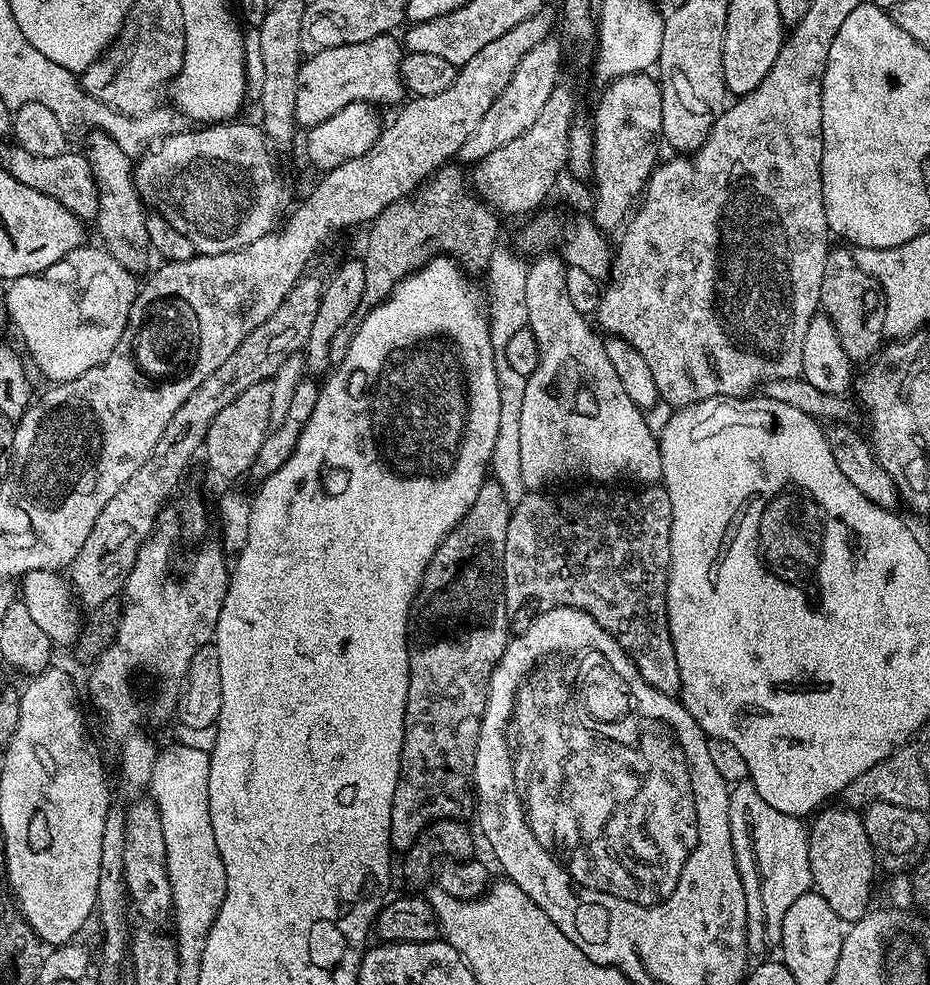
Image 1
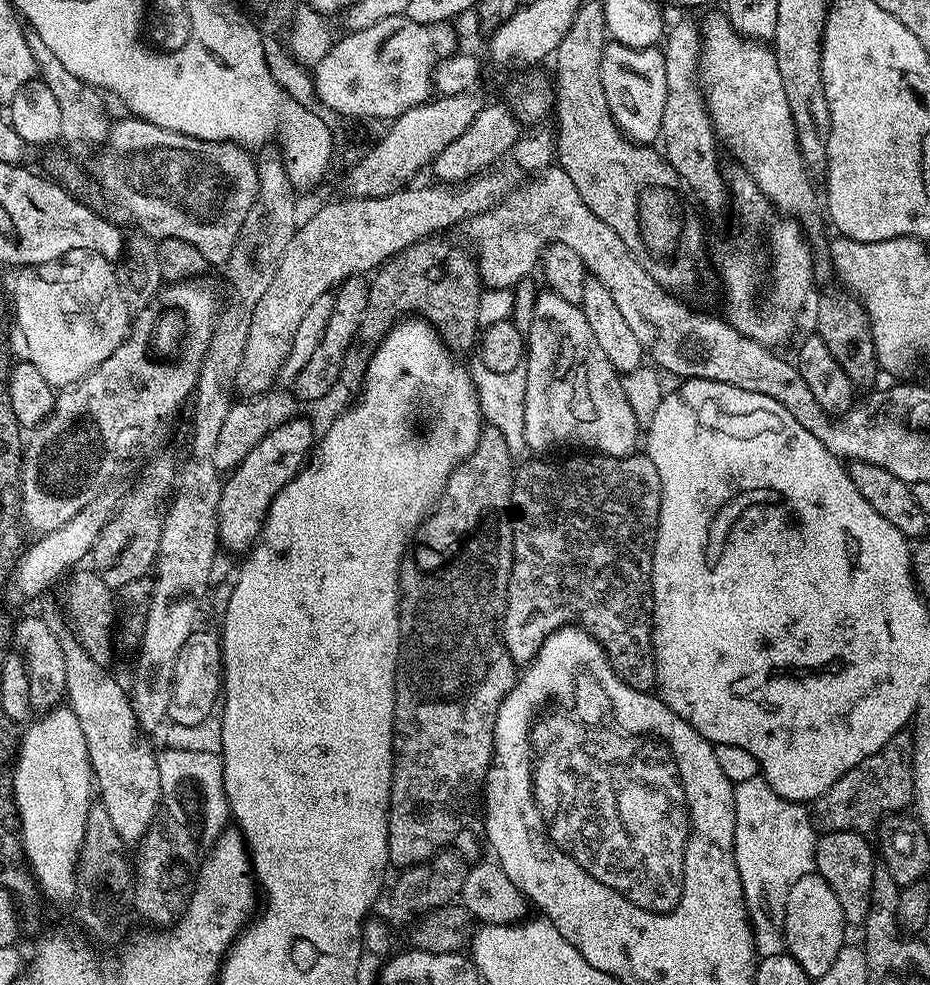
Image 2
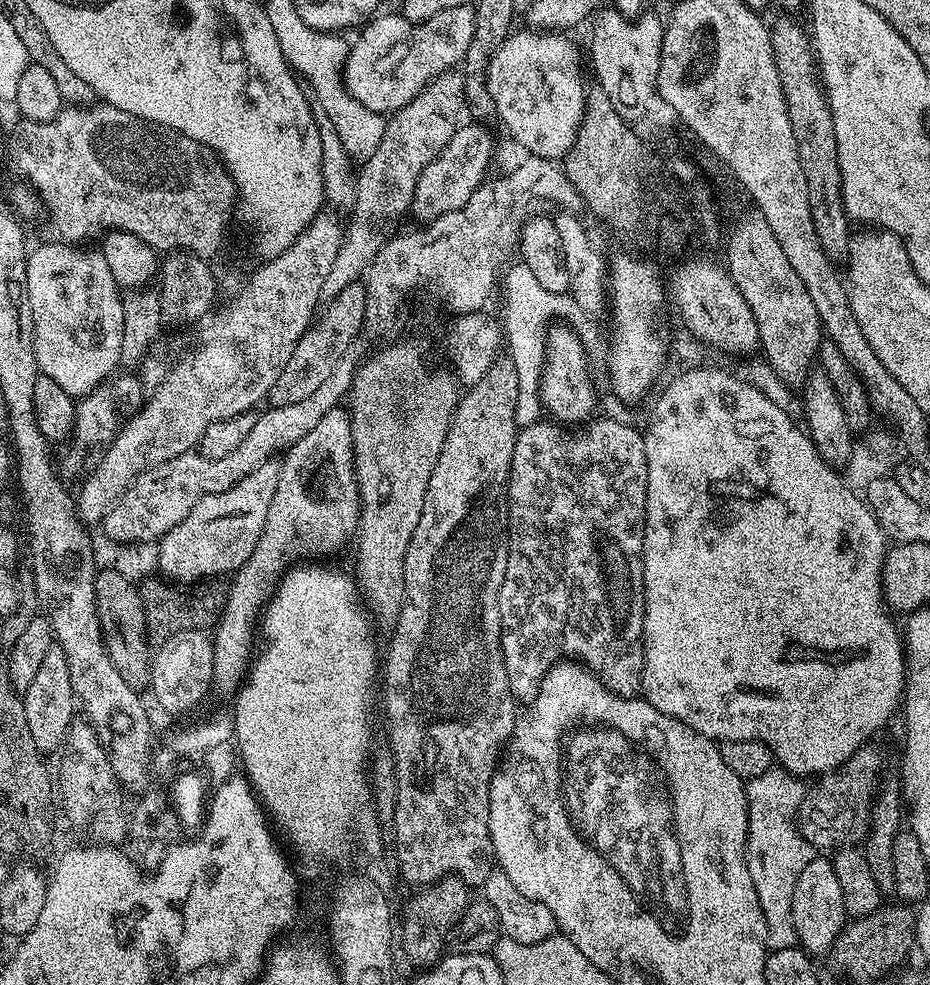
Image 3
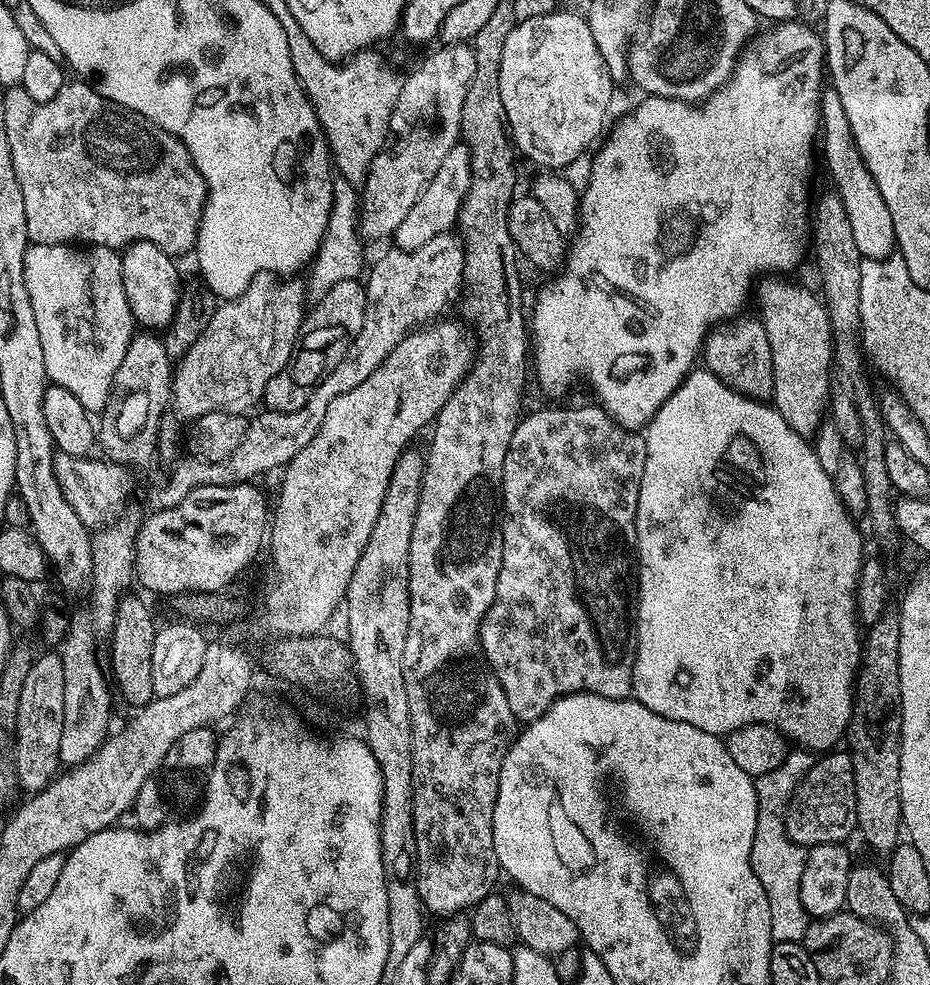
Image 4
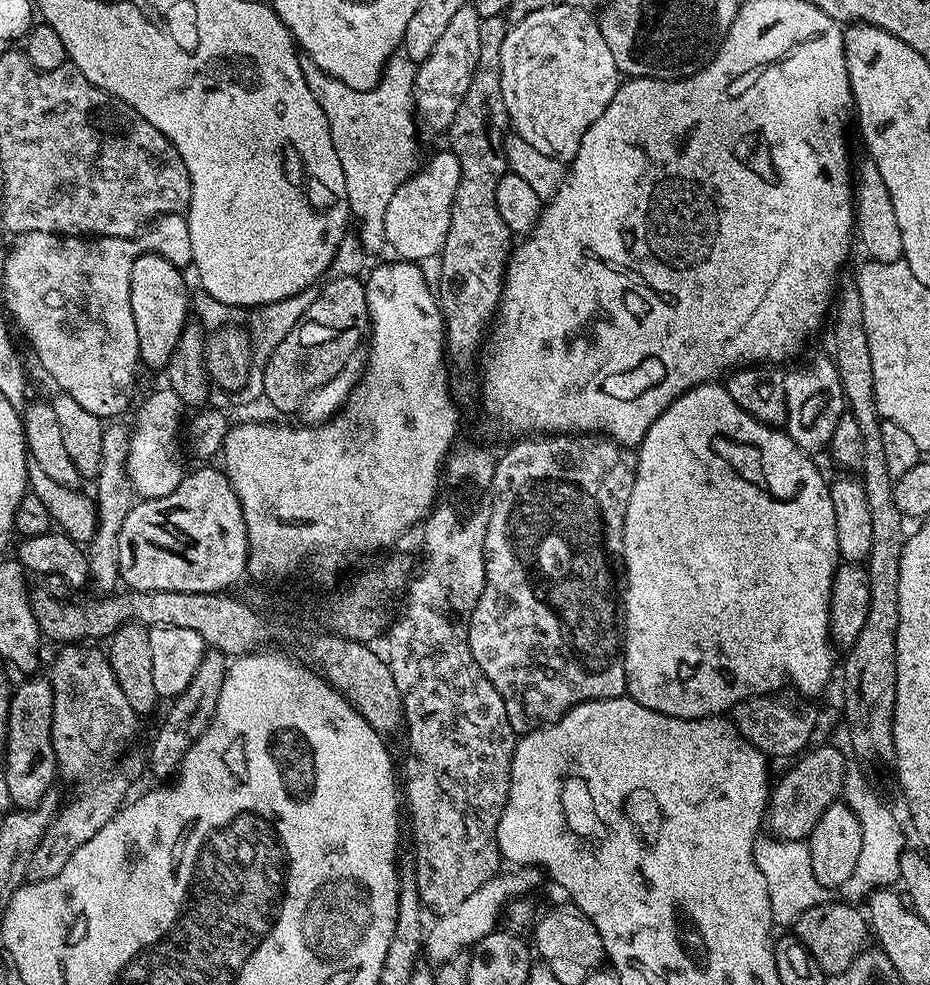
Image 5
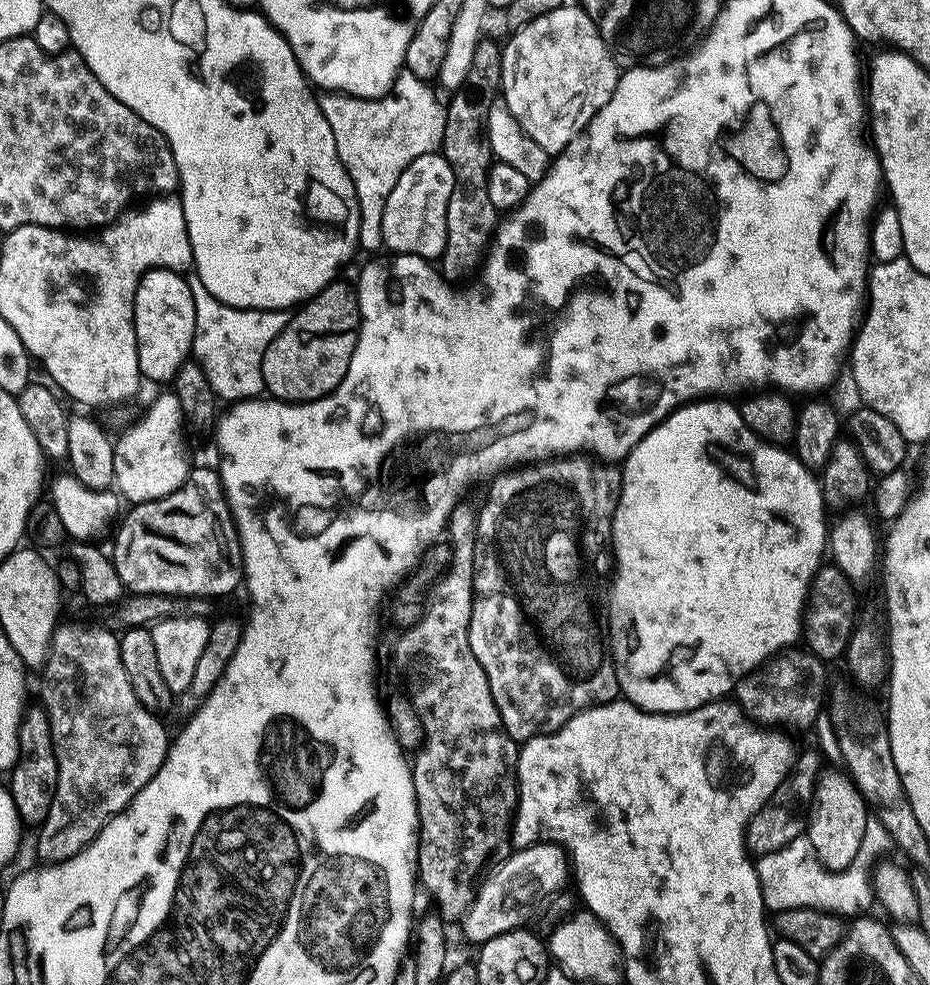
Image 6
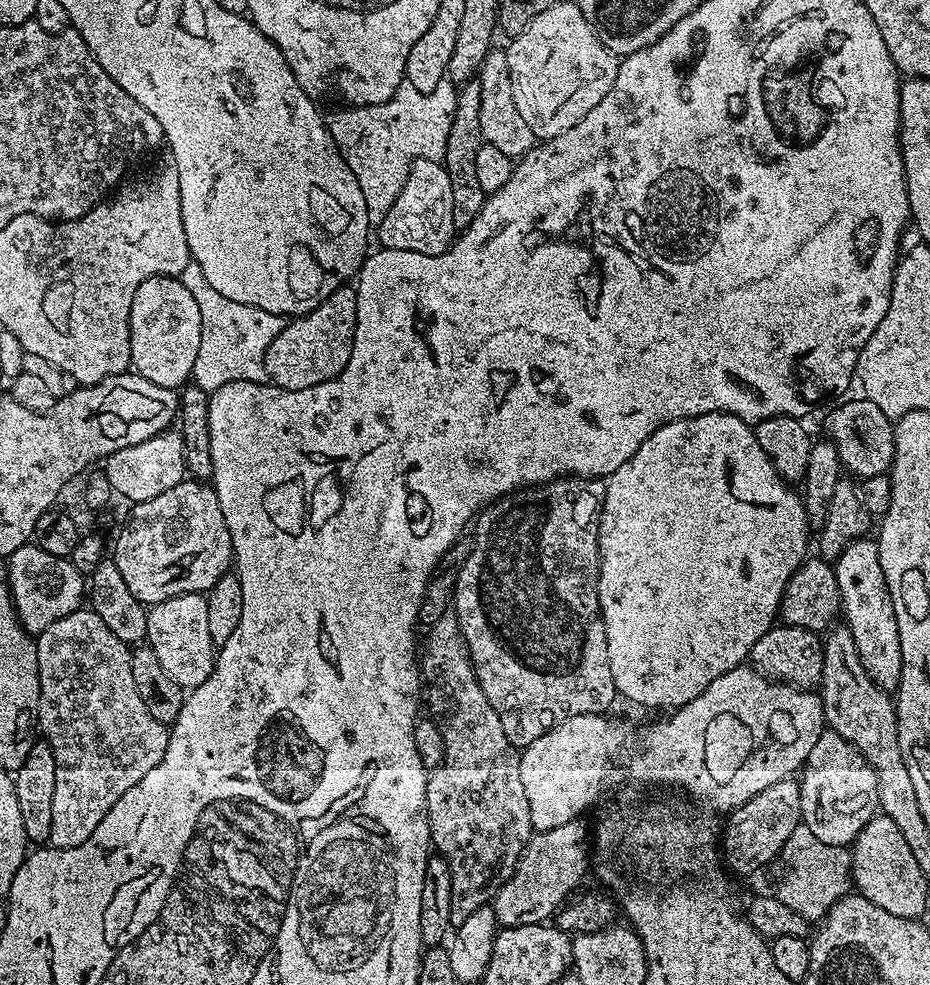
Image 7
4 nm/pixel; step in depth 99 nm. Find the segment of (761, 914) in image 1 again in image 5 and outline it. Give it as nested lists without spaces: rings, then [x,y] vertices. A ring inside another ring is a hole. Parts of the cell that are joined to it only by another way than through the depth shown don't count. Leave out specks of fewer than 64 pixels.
[[[764,834],[757,839],[752,853],[758,870],[762,870],[762,878],[766,878],[766,894],[770,894],[773,925],[795,925],[796,919],[810,910],[810,906],[825,899],[826,890],[818,878],[814,878],[812,852],[805,841],[778,840],[771,834]]]

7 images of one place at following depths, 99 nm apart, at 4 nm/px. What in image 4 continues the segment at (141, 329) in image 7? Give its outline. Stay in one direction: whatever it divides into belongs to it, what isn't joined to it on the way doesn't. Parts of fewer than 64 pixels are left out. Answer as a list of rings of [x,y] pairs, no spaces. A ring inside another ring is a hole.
[[[136,240],[123,249],[120,257],[122,286],[126,290],[126,302],[130,302],[133,321],[144,330],[167,329],[179,304],[182,281],[176,269],[177,261],[154,242]]]

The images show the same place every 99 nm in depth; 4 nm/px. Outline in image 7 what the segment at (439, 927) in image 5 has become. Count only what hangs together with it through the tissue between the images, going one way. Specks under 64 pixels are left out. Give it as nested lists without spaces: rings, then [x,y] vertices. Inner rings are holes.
[[[574,819],[562,826],[554,826],[542,835],[533,835],[531,842],[524,845],[516,873],[497,890],[490,904],[500,928],[545,923],[549,918],[555,917],[561,905],[581,887],[580,879],[590,872],[590,828],[580,823],[584,822]]]

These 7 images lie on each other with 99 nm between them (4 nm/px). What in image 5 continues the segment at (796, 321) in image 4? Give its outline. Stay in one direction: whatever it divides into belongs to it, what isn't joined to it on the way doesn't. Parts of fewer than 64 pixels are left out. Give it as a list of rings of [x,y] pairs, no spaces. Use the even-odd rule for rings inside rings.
[[[819,355],[810,357],[801,368],[789,367],[784,372],[788,415],[784,428],[788,437],[809,454],[823,453],[827,449],[830,438],[834,438],[834,426],[838,426],[838,418],[846,414],[846,401],[838,370],[828,355]]]

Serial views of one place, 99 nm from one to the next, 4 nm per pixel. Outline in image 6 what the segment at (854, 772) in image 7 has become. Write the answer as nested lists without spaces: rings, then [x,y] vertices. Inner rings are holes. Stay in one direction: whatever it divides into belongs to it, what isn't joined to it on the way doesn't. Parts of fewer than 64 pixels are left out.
[[[821,771],[806,825],[808,841],[814,846],[818,858],[832,871],[840,871],[854,862],[862,846],[862,838],[870,827],[870,808],[864,803],[864,795],[858,791],[851,776],[840,772]]]

